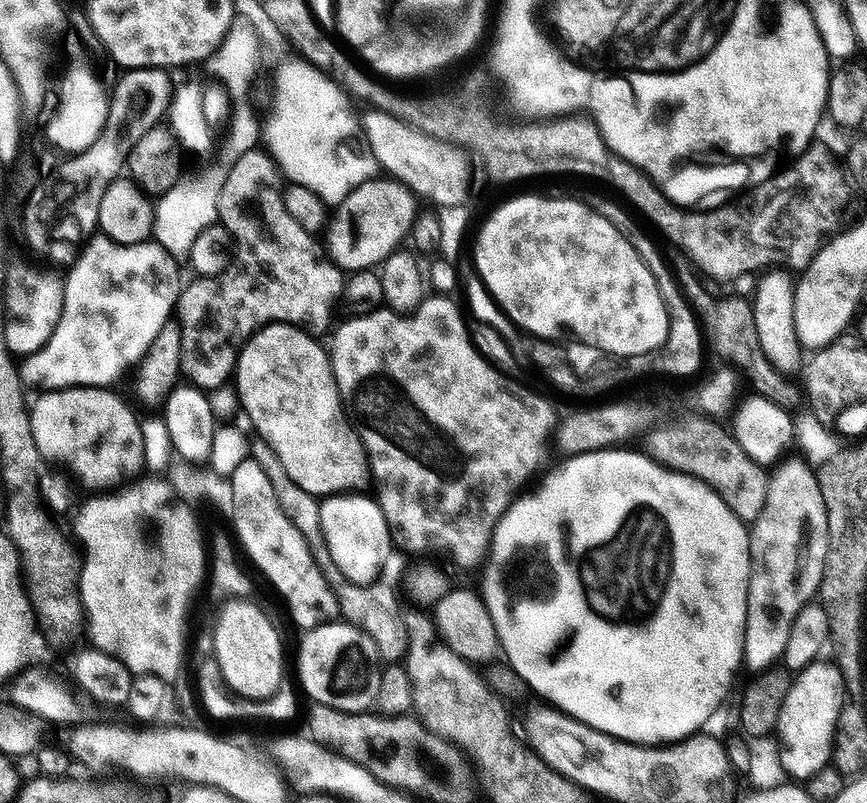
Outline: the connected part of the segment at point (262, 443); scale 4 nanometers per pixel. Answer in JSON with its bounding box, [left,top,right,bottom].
[250,438,408,662]

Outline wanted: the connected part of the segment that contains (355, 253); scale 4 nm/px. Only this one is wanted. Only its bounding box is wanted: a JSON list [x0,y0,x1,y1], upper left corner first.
[326,178,418,273]

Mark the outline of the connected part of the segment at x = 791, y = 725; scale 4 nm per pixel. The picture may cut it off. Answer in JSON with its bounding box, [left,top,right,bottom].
[775,660,846,782]

